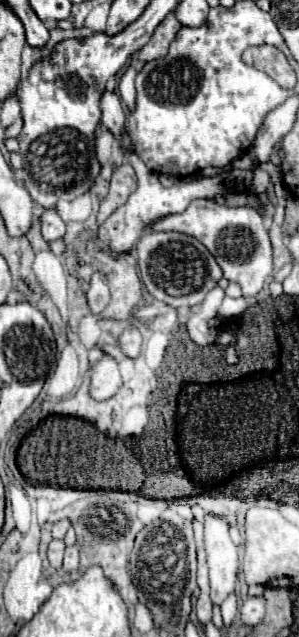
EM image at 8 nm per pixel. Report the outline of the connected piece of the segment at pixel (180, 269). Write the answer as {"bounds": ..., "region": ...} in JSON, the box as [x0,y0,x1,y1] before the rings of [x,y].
{"bounds":[136,233,222,307],"region":[[[144,233],[136,245],[136,257],[138,255],[140,275],[148,293],[172,307],[196,307],[222,279],[222,269],[210,251],[198,239],[184,233]]]}

